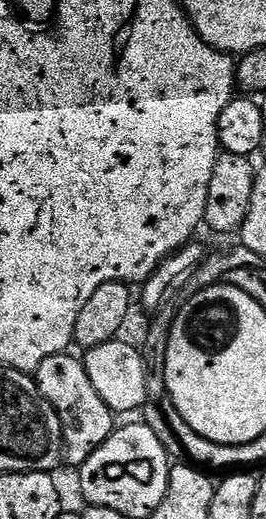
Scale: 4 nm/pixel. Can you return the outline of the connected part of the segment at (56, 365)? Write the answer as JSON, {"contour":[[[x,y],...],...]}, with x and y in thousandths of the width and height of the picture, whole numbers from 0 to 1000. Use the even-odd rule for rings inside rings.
{"contour":[[[274,678],[177,686],[147,701],[132,717],[132,734],[147,755],[207,786],[222,802],[222,817],[237,832],[237,890],[252,900],[297,902],[372,861],[421,840],[432,827],[432,800],[402,778],[387,778],[387,763],[357,755],[342,742],[342,724],[327,724],[327,709],[301,688],[289,690]]]}

